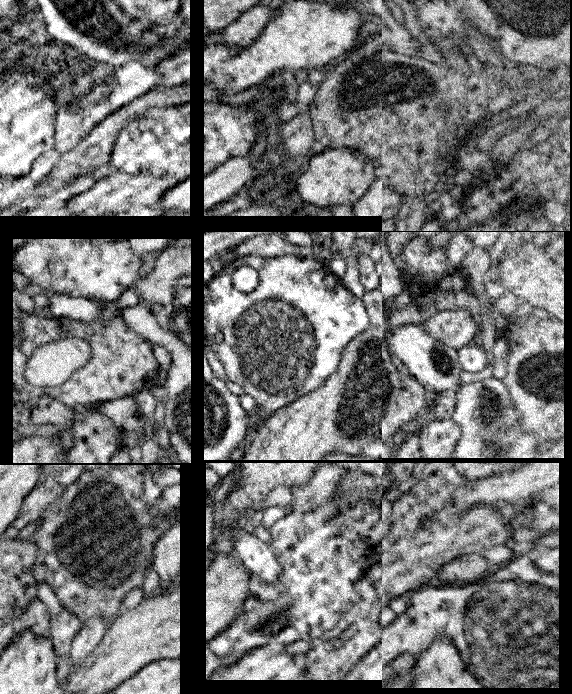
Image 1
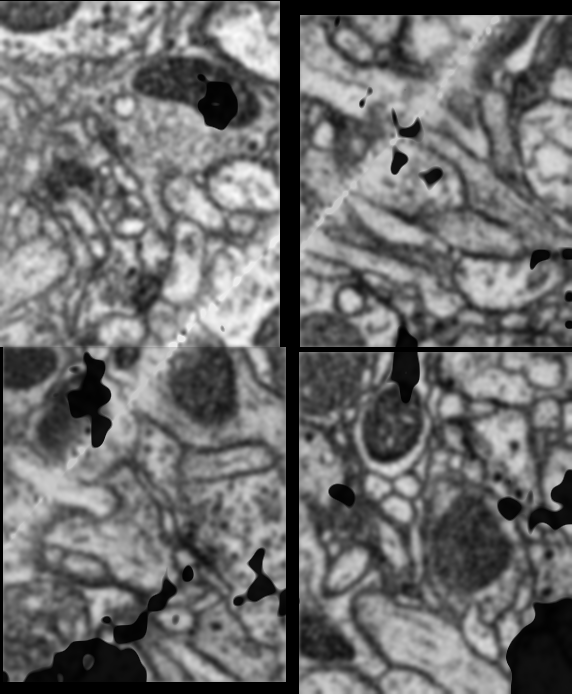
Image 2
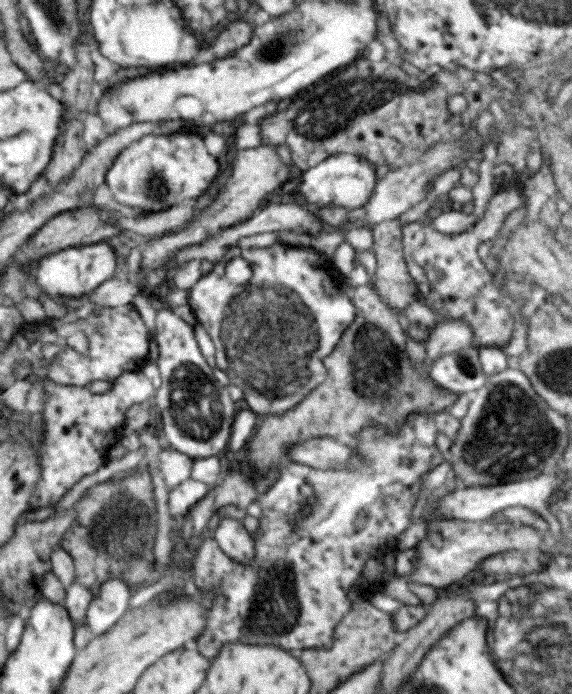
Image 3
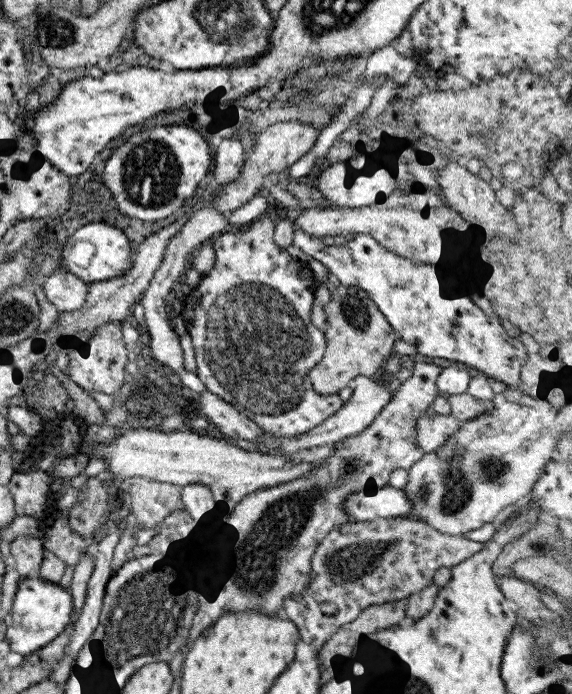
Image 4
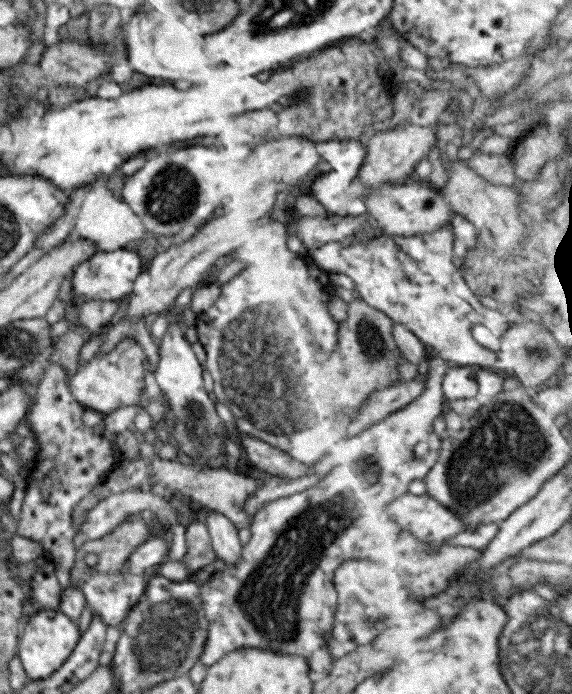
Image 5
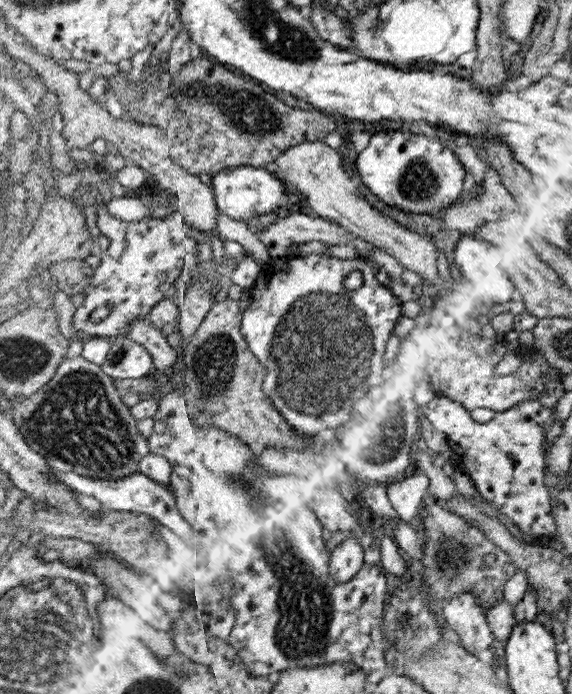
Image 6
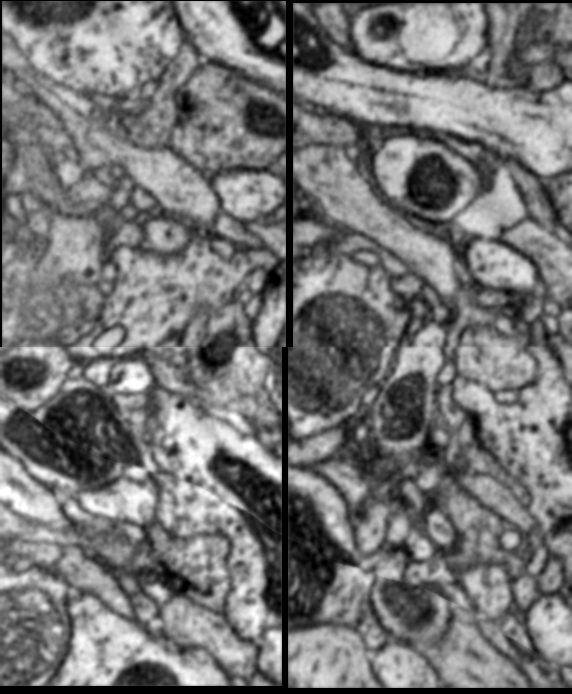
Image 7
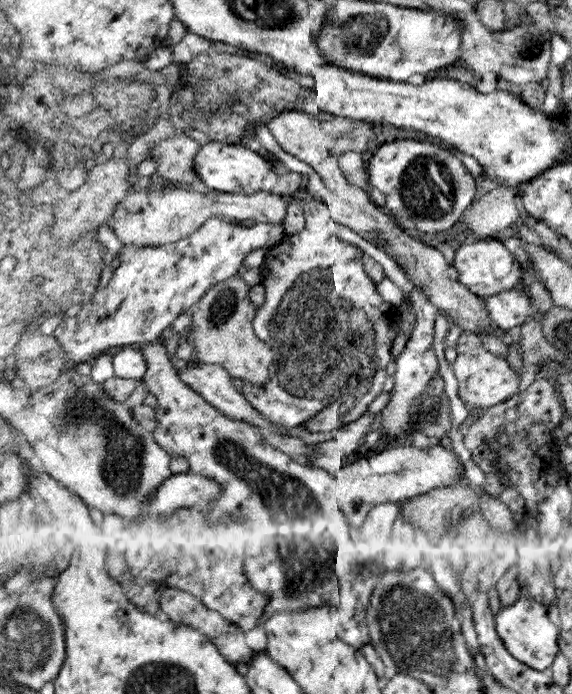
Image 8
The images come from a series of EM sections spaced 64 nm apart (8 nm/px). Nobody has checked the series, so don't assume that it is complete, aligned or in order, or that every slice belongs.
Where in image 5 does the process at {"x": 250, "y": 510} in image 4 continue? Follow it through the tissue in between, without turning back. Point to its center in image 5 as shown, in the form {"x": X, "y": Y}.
{"x": 282, "y": 598}

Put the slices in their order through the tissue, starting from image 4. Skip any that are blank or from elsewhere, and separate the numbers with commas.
4, 8, 5, 7, 6, 3, 2, 1

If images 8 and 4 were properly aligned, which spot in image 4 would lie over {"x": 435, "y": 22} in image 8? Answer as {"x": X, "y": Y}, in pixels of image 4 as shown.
{"x": 146, "y": 8}

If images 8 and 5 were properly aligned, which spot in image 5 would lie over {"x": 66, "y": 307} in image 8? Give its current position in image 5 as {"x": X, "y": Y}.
{"x": 499, "y": 301}

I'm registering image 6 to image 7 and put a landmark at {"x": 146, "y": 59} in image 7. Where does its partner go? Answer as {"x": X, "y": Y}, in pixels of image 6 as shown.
{"x": 138, "y": 32}

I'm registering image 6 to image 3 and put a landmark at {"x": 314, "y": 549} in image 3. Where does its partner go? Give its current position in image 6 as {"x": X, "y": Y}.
{"x": 261, "y": 576}

